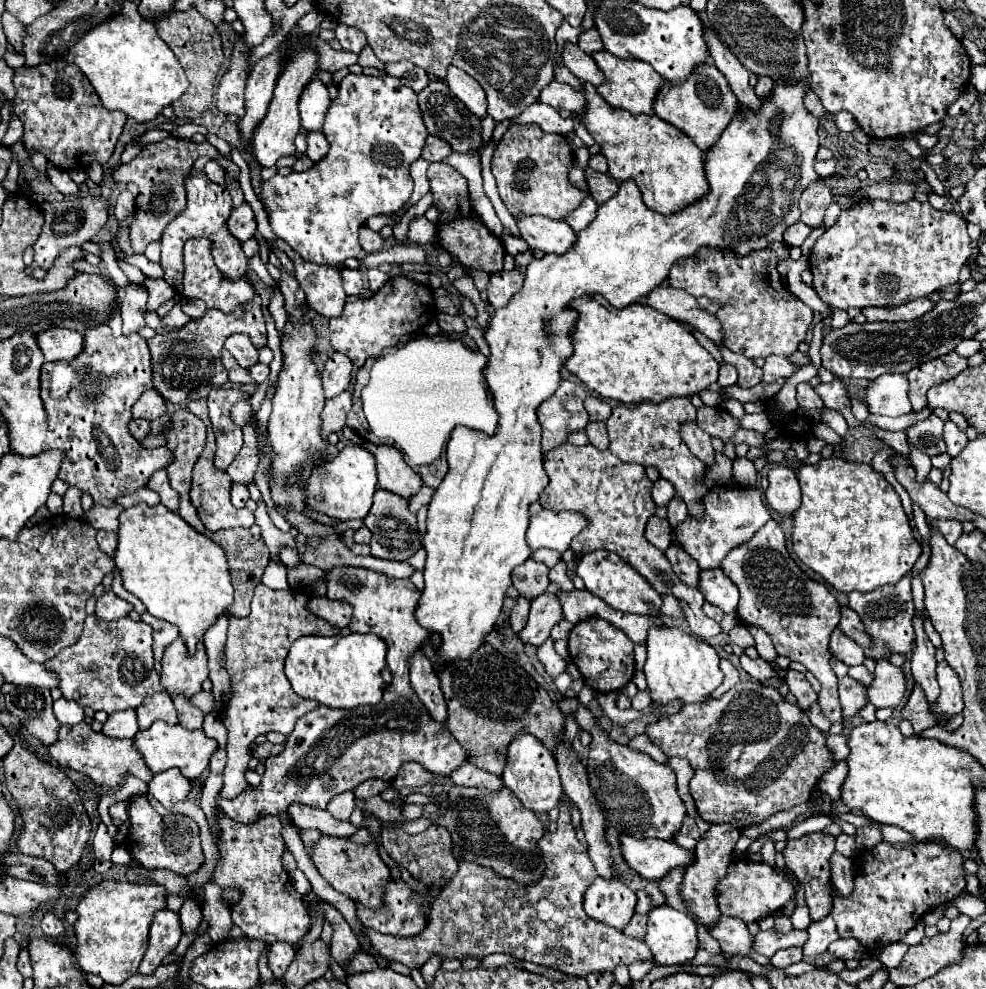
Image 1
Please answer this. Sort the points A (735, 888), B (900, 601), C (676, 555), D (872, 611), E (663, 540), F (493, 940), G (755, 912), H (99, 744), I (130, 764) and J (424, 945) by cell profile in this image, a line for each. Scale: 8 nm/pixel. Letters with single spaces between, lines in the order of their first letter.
A G
B D
C
E
F J
H I

